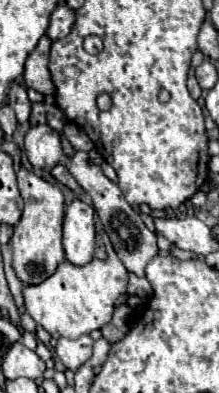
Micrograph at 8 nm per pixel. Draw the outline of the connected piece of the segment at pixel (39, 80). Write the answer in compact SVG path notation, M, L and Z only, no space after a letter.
M42 37L36 45L36 49L28 55L24 65L24 83L30 89L36 89L44 95L54 95L56 87L52 83L50 71L48 71L48 53L50 53L52 41L48 37Z

